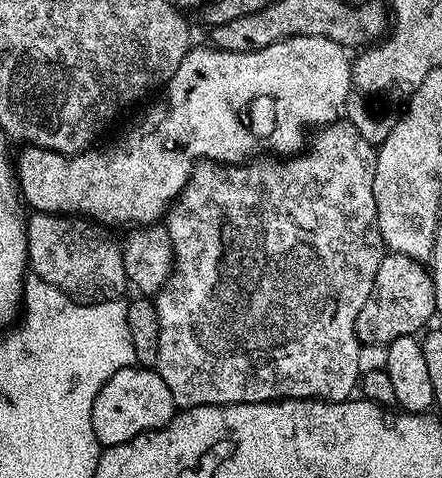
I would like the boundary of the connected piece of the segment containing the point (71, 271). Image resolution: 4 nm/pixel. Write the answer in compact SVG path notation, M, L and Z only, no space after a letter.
M33 212L25 225L27 250L29 251L28 267L32 273L63 290L78 302L100 302L102 300L119 300L126 294L127 281L121 257L122 245L113 241L108 227L80 216L59 216L56 212Z

